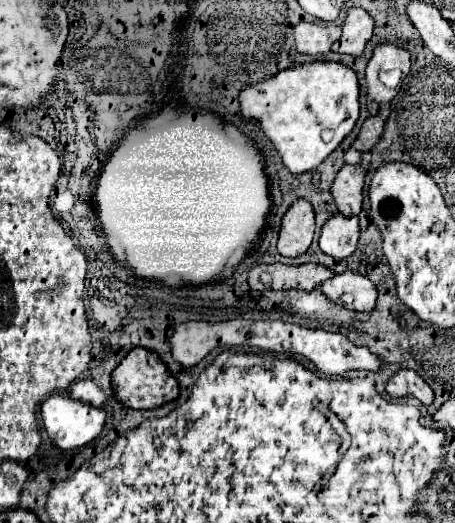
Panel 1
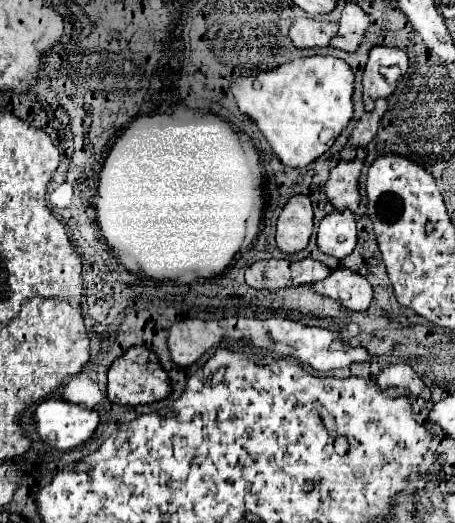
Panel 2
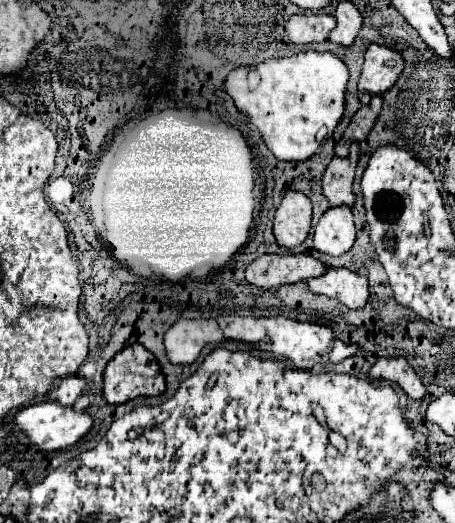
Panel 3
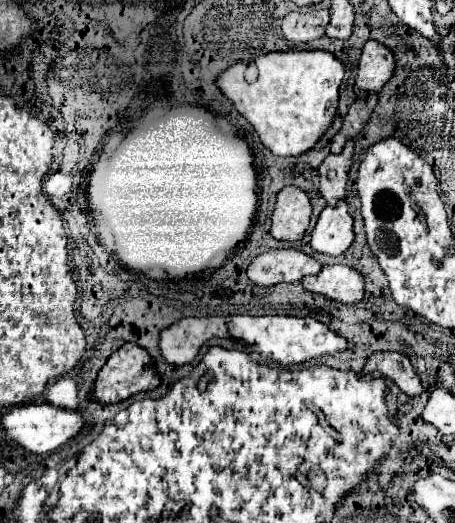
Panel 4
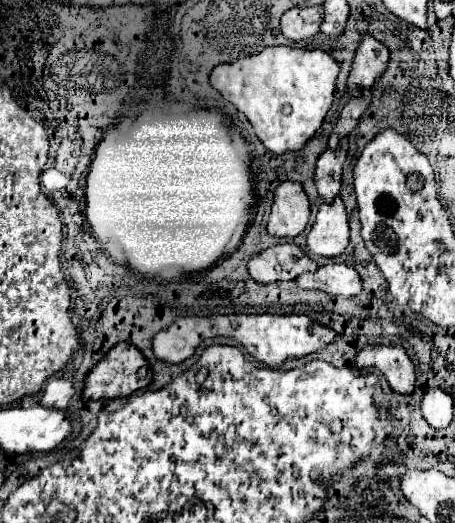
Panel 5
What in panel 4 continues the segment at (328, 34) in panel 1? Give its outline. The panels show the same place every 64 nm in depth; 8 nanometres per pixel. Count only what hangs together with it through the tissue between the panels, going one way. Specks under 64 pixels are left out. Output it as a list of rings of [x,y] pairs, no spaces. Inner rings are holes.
[[[328,10],[318,12],[290,12],[282,22],[284,38],[298,44],[298,42],[310,42],[324,36],[324,30],[330,22]]]

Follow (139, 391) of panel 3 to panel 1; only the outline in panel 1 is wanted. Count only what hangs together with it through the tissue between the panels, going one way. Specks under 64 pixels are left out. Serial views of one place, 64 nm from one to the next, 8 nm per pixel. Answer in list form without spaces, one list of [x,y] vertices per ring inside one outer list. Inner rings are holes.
[[[134,348],[114,370],[112,376],[114,382],[114,396],[118,402],[122,402],[128,408],[138,410],[154,410],[168,402],[174,402],[180,396],[180,384],[170,374],[166,364],[160,360],[156,352],[148,352],[146,348]]]

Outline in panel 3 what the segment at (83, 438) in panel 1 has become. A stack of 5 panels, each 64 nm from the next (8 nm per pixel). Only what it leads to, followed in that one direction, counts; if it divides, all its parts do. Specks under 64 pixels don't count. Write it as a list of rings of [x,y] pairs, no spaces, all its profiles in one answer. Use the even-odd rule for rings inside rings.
[[[46,400],[34,406],[28,406],[16,414],[16,426],[30,438],[32,444],[36,444],[42,450],[62,450],[68,446],[74,446],[94,424],[92,416],[88,412],[76,412],[70,406],[62,406],[54,400]]]

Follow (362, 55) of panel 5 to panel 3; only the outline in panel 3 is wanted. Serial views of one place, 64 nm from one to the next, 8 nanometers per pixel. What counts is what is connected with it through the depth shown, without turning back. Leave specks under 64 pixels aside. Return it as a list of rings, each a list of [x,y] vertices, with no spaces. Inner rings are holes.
[[[370,44],[364,56],[362,76],[358,88],[362,94],[384,94],[396,84],[404,68],[404,58],[386,46]],[[388,62],[394,62],[394,68],[388,68]]]

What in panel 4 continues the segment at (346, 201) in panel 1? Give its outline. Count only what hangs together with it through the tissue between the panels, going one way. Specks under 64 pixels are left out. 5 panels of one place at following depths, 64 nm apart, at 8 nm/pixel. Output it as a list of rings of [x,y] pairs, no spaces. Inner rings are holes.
[[[346,142],[342,154],[330,154],[318,174],[320,174],[320,194],[328,200],[328,206],[334,206],[338,200],[346,198],[346,182],[348,182],[348,172],[352,166],[352,152],[354,152],[354,142]]]

